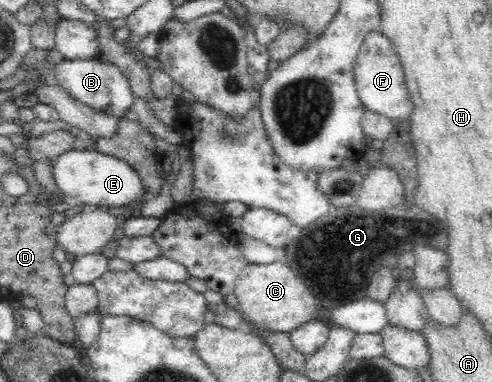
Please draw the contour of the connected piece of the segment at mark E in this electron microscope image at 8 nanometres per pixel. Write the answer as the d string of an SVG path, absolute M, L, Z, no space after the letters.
M73 149L59 154L51 162L54 180L57 188L67 196L84 203L89 208L92 206L127 206L139 204L147 190L141 183L139 173L127 161L115 158L99 151L86 149Z

